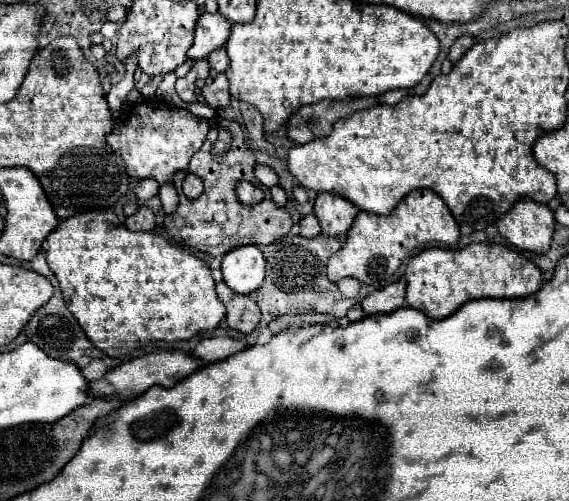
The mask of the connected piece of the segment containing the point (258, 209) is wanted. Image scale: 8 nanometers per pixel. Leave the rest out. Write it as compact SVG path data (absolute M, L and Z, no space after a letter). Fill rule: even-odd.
M215 118L213 124L215 126L209 128L207 140L193 154L193 158L189 162L189 168L187 168L187 172L193 172L193 174L203 178L205 190L203 190L203 194L199 198L189 200L181 192L181 182L185 178L185 170L179 170L173 176L173 184L177 188L177 192L179 192L179 204L177 204L177 210L173 214L165 214L165 222L163 224L165 224L167 234L173 240L177 240L177 242L181 242L185 246L197 248L201 252L207 252L211 256L223 256L223 254L227 254L229 250L233 250L237 246L245 246L245 244L271 244L277 238L283 238L291 230L291 226L293 226L291 214L285 208L279 208L271 200L269 188L261 186L263 192L265 192L265 198L259 204L255 204L255 206L243 206L237 200L237 196L235 196L235 188L233 186L235 186L237 180L255 182L255 176L253 176L255 154L253 154L251 146L247 146L243 128L239 126L239 122L227 120L227 118ZM221 126L233 128L233 146L231 146L231 150L223 158L213 158L209 150L213 146L213 142L217 138L217 130Z

